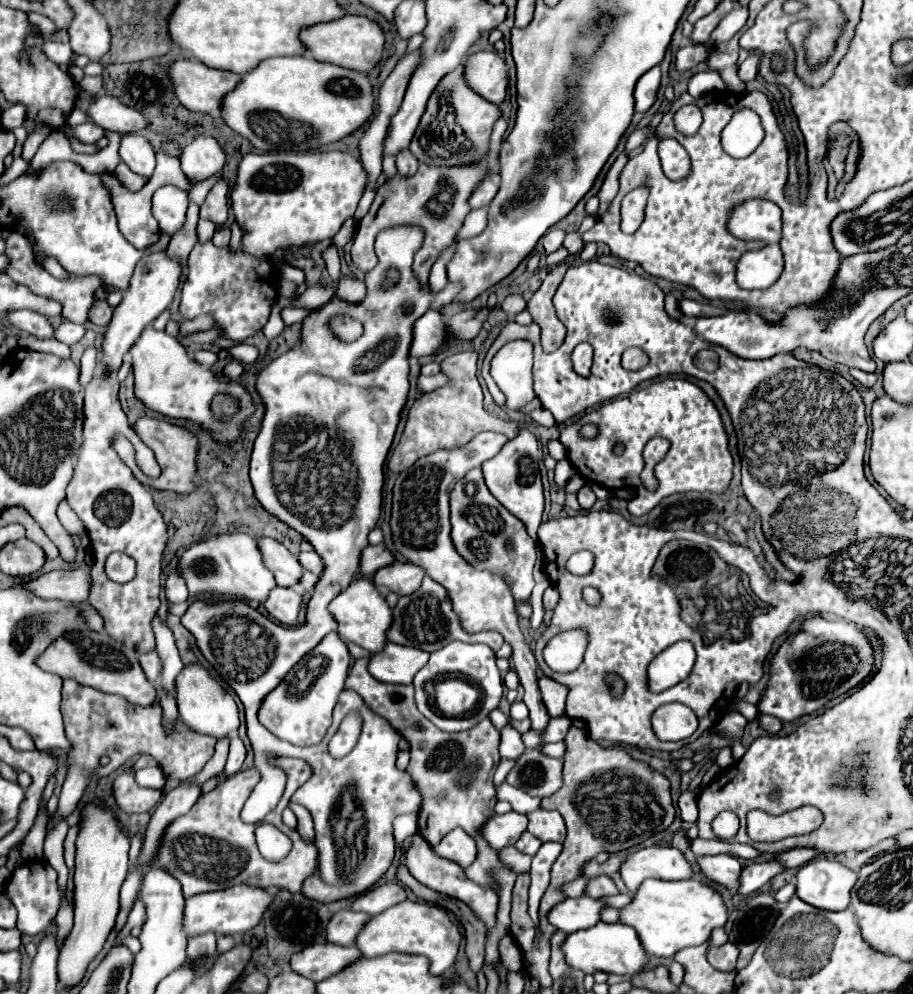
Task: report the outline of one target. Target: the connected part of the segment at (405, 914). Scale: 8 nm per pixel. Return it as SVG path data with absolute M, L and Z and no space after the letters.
M404 901L372 917L360 931L356 945L360 947L364 957L380 957L386 953L426 955L432 961L430 971L434 975L442 975L456 963L460 941L462 941L460 929L450 919L446 909L432 905L432 903L424 903L424 901Z

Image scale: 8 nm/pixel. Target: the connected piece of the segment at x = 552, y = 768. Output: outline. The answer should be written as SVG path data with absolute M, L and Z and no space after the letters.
M540 747L526 749L508 775L508 783L532 797L548 797L562 783L562 761L540 753Z

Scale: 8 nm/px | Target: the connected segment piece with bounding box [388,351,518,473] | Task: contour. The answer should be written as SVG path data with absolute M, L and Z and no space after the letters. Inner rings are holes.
M458 351L458 353L448 355L442 361L442 373L446 373L454 381L450 387L446 385L432 393L424 393L414 401L408 413L408 423L402 433L402 439L388 461L390 471L400 473L412 467L420 457L426 457L438 449L464 447L472 437L476 437L482 431L498 431L498 433L508 435L508 439L518 435L518 431L512 431L512 421L490 417L490 413L484 411L482 387L476 379L476 361L478 361L476 351Z

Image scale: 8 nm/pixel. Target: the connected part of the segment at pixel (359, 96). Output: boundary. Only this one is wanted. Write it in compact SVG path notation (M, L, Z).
M308 55L272 57L262 61L254 71L242 77L240 85L224 97L224 121L230 129L246 137L264 153L274 151L314 151L352 135L374 113L374 87L366 73L346 69L334 63L324 63Z

